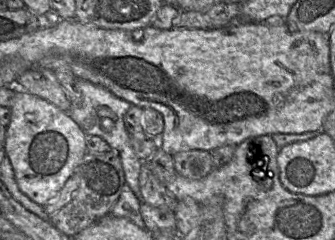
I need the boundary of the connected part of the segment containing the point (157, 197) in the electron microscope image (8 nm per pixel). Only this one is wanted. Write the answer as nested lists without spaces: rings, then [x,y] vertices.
[[[149,161],[142,162],[139,185],[141,190],[141,203],[144,201],[154,207],[169,209],[175,212],[178,199],[153,174],[149,167]]]

